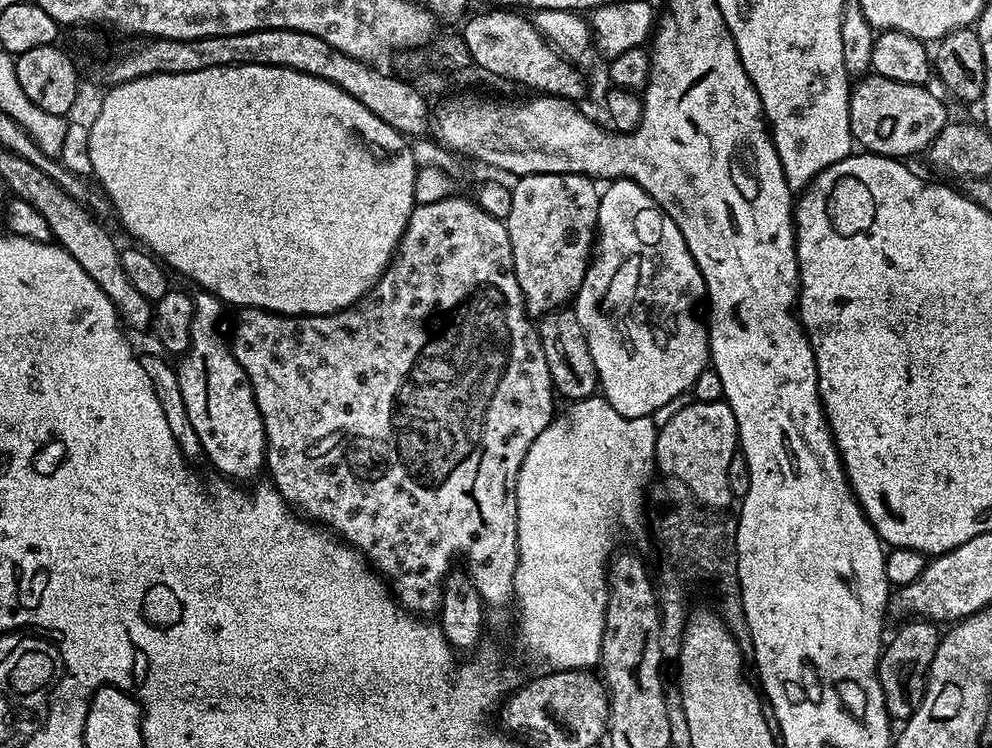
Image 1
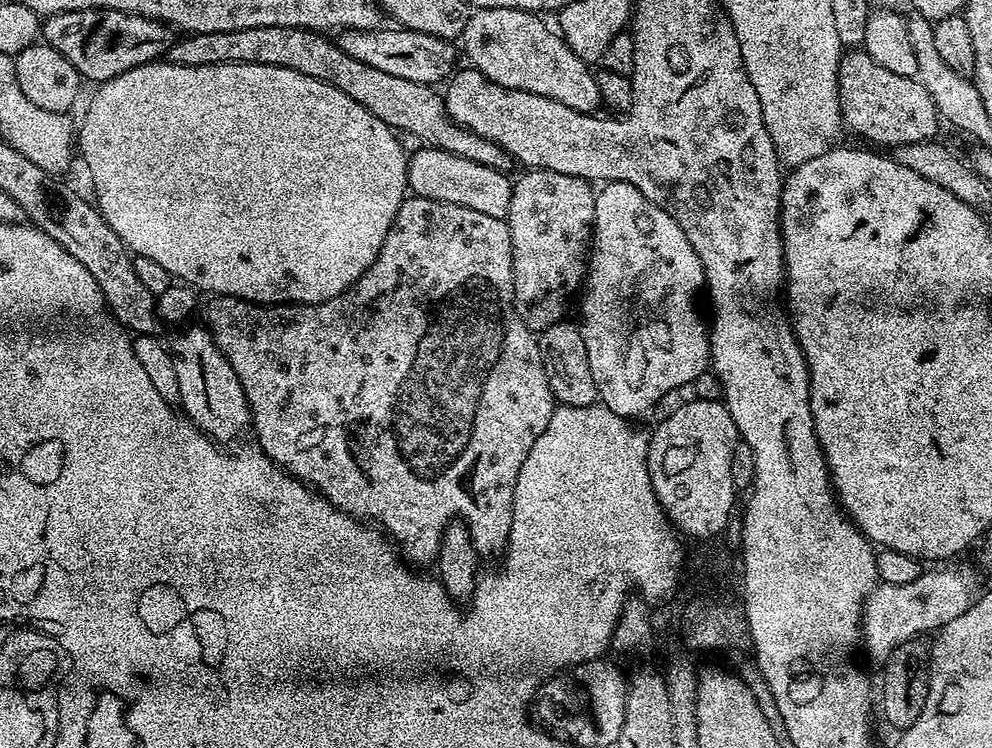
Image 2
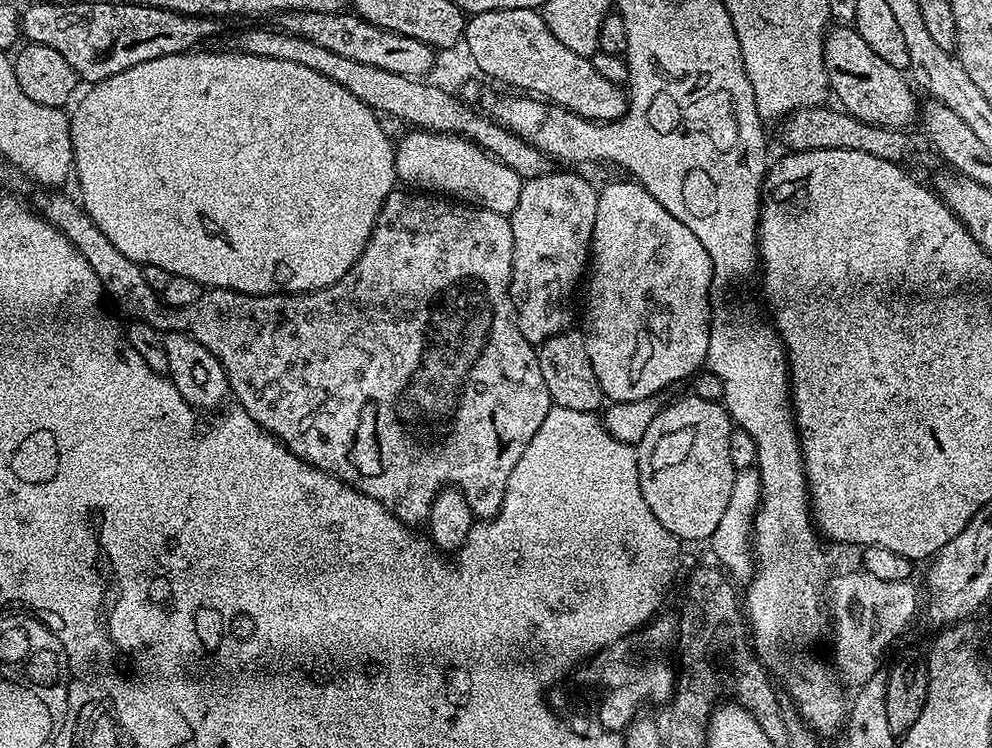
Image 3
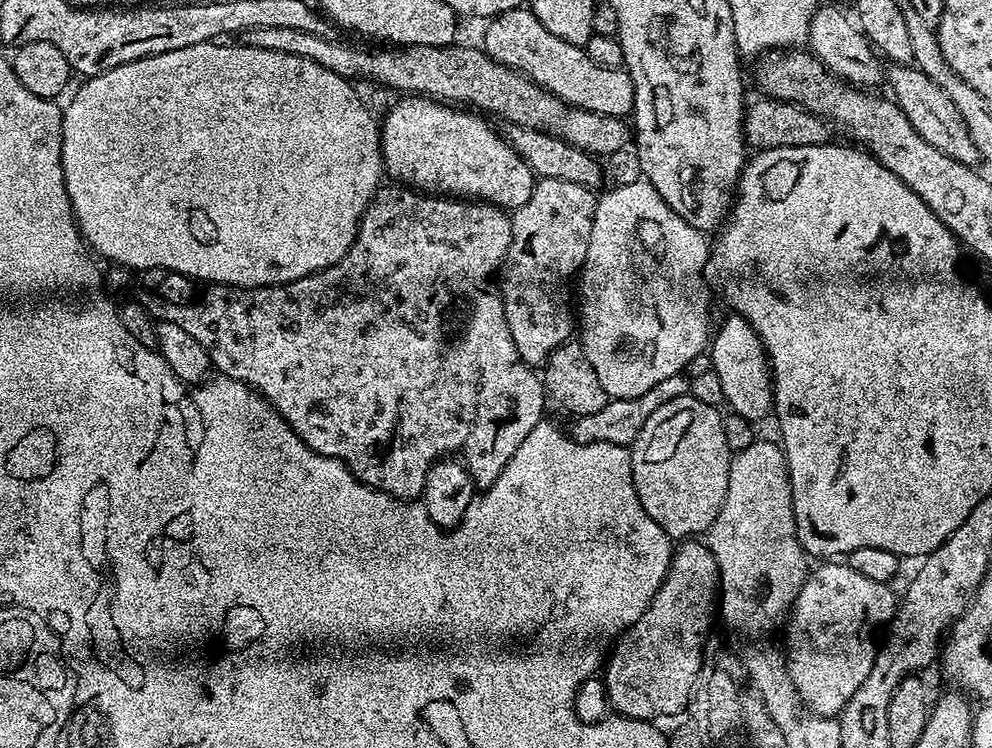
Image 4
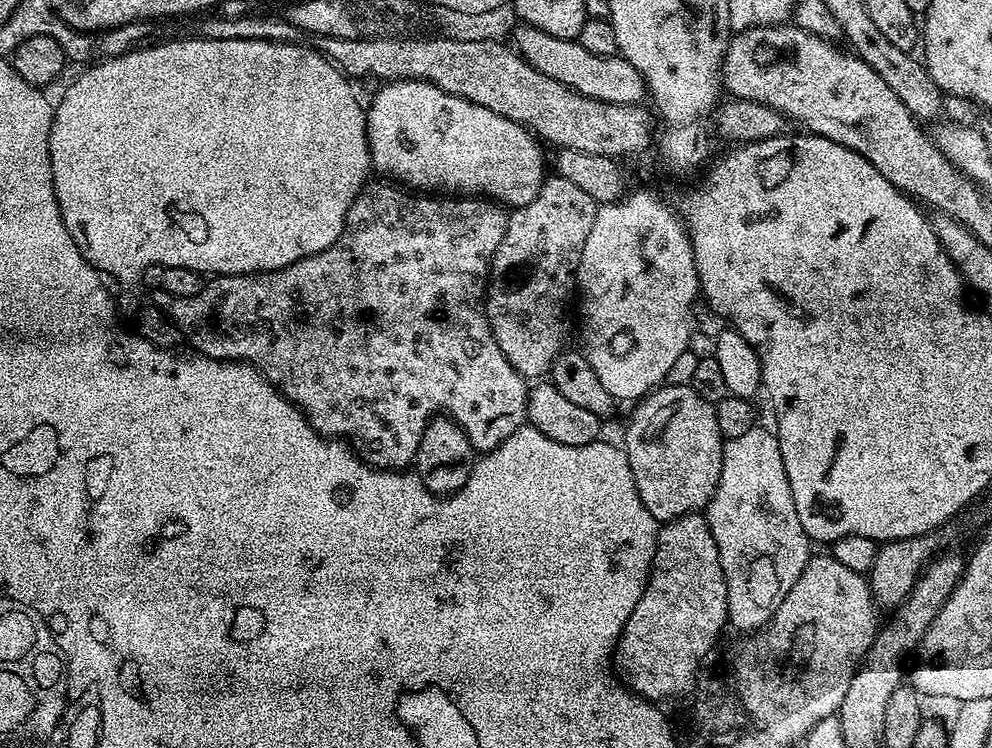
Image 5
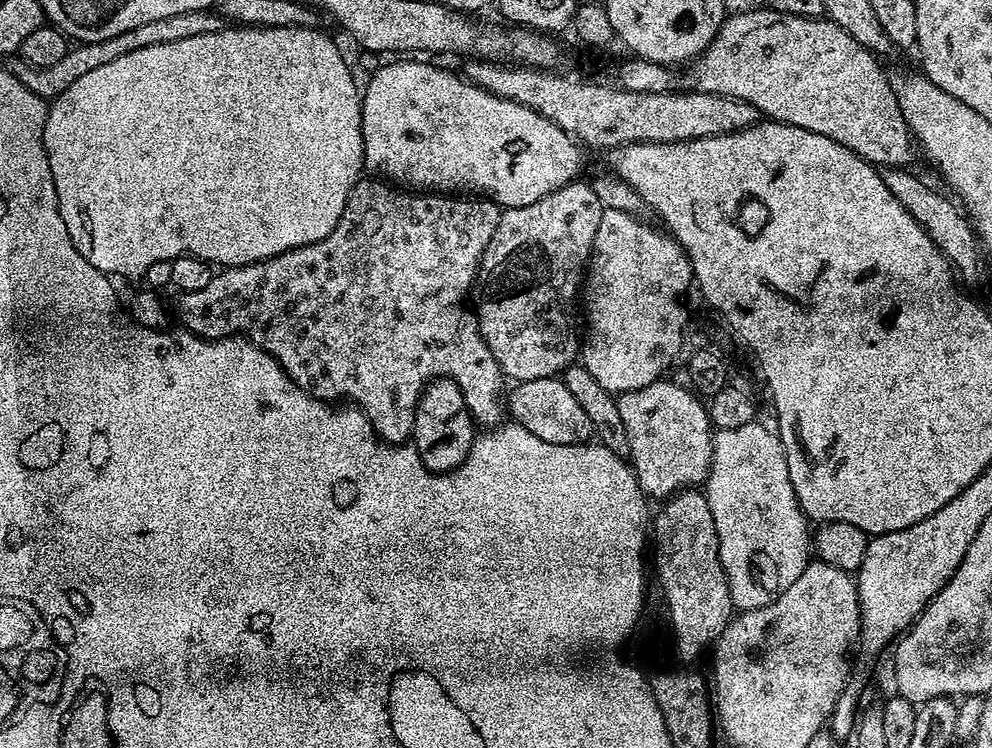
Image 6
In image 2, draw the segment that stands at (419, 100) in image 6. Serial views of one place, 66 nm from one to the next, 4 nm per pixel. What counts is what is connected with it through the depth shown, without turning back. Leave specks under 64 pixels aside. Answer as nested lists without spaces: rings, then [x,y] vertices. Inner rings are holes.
[[[420,146],[417,149],[416,153],[408,156],[408,188],[415,195],[447,204],[461,204],[481,214],[490,214],[490,218],[502,220],[507,217],[513,181],[505,173],[441,148]]]

